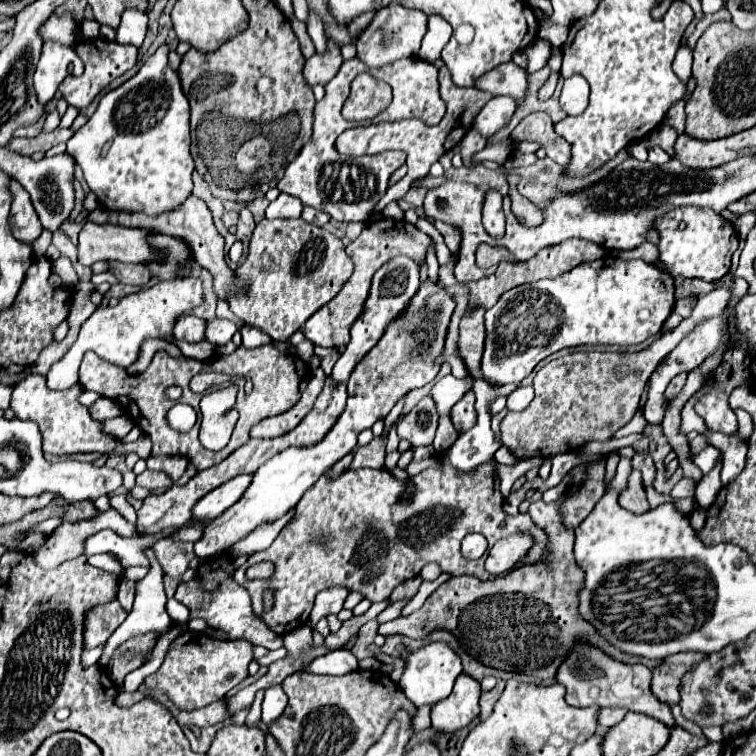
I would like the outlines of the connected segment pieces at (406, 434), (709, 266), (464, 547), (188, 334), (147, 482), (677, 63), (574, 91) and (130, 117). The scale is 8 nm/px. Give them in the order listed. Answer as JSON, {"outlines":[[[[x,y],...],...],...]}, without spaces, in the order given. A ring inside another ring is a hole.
{"outlines":[[[[431,397],[421,399],[415,409],[397,425],[399,439],[407,439],[413,447],[431,445],[437,429],[437,409]]],[[[695,207],[677,209],[677,211],[665,215],[655,227],[661,235],[661,241],[659,241],[661,261],[667,265],[667,269],[673,277],[683,275],[683,277],[699,277],[703,281],[717,281],[729,271],[731,257],[733,257],[735,245],[737,245],[737,231],[735,231],[735,227],[723,223],[721,217],[715,215],[713,211],[695,209]],[[683,219],[685,219],[687,227],[683,231],[679,231],[677,225]]],[[[469,533],[461,541],[461,553],[465,559],[479,559],[487,550],[487,539],[479,533]]],[[[183,315],[175,327],[175,339],[185,339],[189,343],[199,343],[205,339],[207,321],[195,315]]],[[[147,469],[141,475],[137,475],[137,485],[147,487],[147,489],[161,489],[161,487],[171,487],[173,481],[165,473],[157,473],[157,471]]],[[[681,47],[677,51],[677,57],[673,61],[673,71],[675,75],[687,85],[689,79],[691,79],[691,63],[693,63],[693,57],[691,57],[691,49],[689,47]]],[[[573,75],[564,80],[559,95],[561,109],[567,115],[581,115],[589,105],[590,87],[585,78],[581,75]]],[[[161,45],[137,71],[137,75],[103,95],[93,117],[67,141],[67,153],[73,155],[83,169],[89,189],[97,195],[103,209],[161,215],[185,203],[193,191],[191,175],[195,171],[191,155],[189,101],[181,91],[177,73],[167,65],[167,45]]]]}

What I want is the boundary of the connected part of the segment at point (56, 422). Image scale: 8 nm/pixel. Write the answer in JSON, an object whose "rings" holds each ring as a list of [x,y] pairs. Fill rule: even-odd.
{"rings":[[[27,375],[21,383],[13,387],[11,409],[15,411],[15,417],[31,419],[39,425],[43,433],[43,451],[47,455],[73,455],[73,453],[99,451],[99,453],[115,453],[115,455],[137,453],[143,459],[149,457],[152,442],[147,435],[140,436],[135,443],[123,443],[123,439],[117,439],[105,433],[103,421],[93,419],[89,413],[89,407],[79,403],[81,393],[83,393],[81,383],[75,383],[69,389],[53,391],[47,387],[47,379],[43,375]]]}

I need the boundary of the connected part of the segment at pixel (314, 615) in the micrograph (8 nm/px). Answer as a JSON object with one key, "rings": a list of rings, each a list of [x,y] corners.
{"rings":[[[331,587],[327,591],[321,591],[315,597],[315,605],[313,605],[313,611],[311,611],[311,617],[309,617],[309,625],[315,627],[319,619],[323,619],[323,617],[327,617],[331,613],[337,615],[343,609],[345,597],[347,597],[345,587]]]}

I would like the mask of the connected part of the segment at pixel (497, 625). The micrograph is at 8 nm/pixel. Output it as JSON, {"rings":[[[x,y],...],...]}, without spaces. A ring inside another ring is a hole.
{"rings":[[[535,501],[529,507],[533,523],[547,535],[547,555],[539,563],[517,565],[507,575],[499,579],[481,581],[473,575],[461,575],[447,579],[425,605],[411,613],[409,617],[397,617],[379,627],[381,635],[407,635],[411,639],[425,639],[435,629],[451,631],[461,647],[479,663],[501,669],[525,673],[535,679],[555,679],[561,663],[569,657],[577,643],[589,643],[599,647],[603,653],[621,663],[643,663],[649,669],[661,665],[661,661],[651,661],[643,657],[633,657],[609,647],[597,631],[581,619],[577,611],[577,591],[583,583],[583,571],[573,559],[575,535],[571,529],[563,527],[559,517],[559,501],[543,503]],[[503,593],[525,593],[525,595],[503,595]]]}

